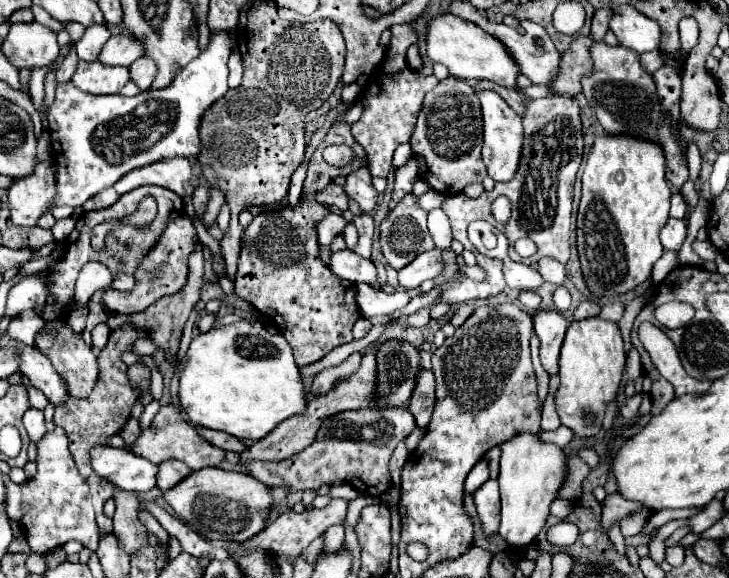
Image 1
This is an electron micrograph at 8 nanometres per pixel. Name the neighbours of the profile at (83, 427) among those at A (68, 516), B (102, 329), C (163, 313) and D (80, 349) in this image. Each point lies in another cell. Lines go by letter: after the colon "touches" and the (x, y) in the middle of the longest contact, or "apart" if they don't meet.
A: touches (82, 475)
B: touches (107, 341)
C: touches (136, 325)
D: touches (93, 387)

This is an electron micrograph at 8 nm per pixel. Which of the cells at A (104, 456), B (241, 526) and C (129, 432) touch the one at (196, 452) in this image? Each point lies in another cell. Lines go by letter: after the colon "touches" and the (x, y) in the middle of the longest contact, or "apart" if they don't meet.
A: touches (144, 457)
B: touches (205, 467)
C: touches (136, 438)

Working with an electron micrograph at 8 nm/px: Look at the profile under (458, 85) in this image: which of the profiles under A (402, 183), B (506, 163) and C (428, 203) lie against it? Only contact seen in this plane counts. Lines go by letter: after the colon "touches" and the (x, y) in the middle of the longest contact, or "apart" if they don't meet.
A: touches (417, 163)
B: touches (483, 133)
C: touches (438, 192)

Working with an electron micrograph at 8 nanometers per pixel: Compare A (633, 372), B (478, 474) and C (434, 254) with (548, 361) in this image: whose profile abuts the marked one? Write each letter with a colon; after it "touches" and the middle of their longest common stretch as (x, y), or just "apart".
A: apart
B: apart
C: apart

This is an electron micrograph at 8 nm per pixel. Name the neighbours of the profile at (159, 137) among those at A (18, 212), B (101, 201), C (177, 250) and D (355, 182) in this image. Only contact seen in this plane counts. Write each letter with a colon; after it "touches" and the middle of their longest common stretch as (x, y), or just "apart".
A: touches (55, 180)
B: touches (96, 194)
C: apart
D: apart

